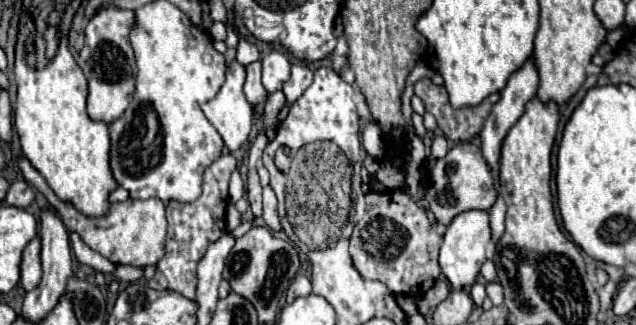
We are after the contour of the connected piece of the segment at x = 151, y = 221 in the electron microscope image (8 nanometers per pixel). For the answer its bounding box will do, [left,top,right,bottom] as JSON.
[17,157,167,267]

